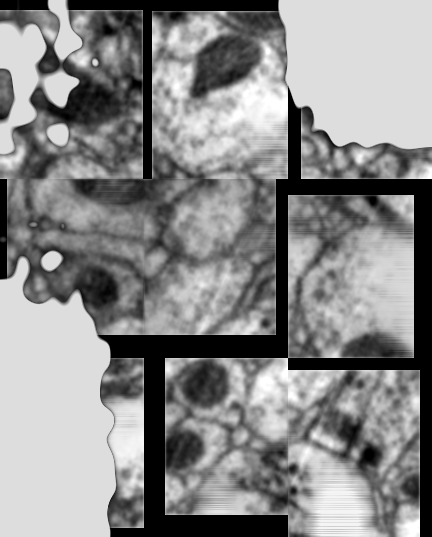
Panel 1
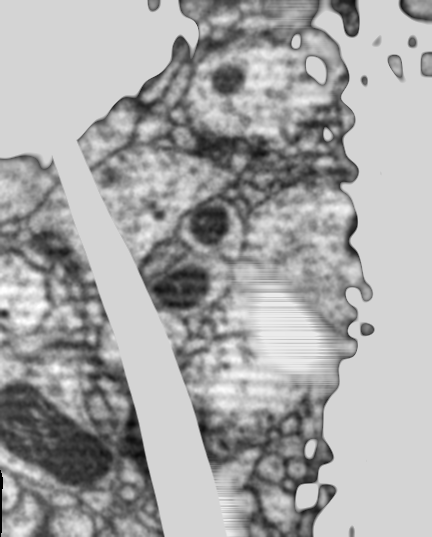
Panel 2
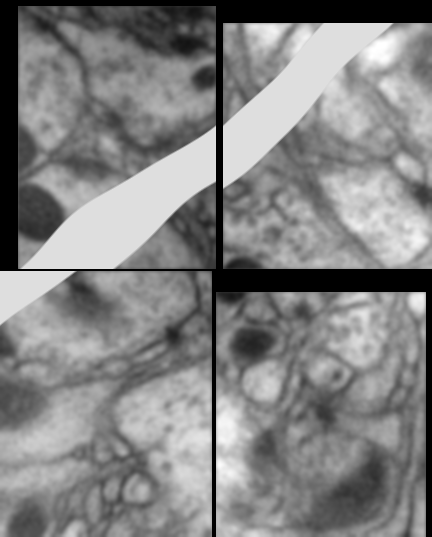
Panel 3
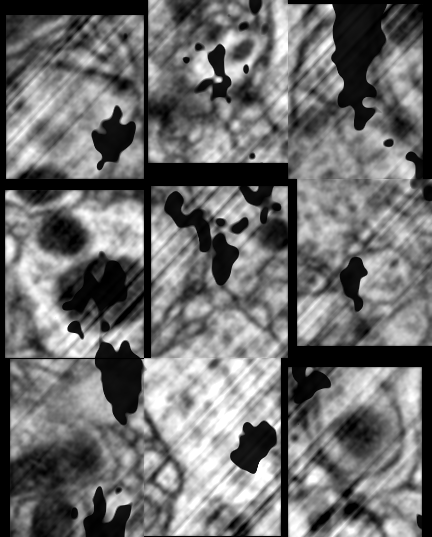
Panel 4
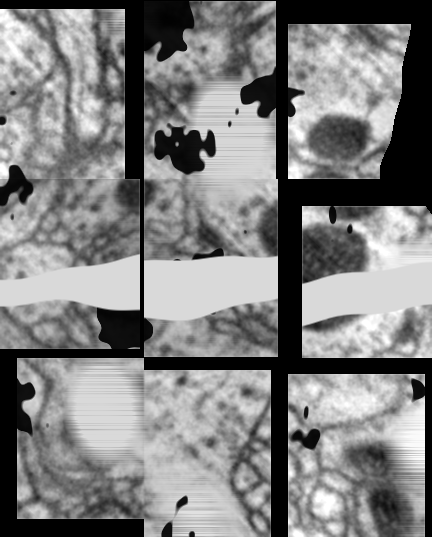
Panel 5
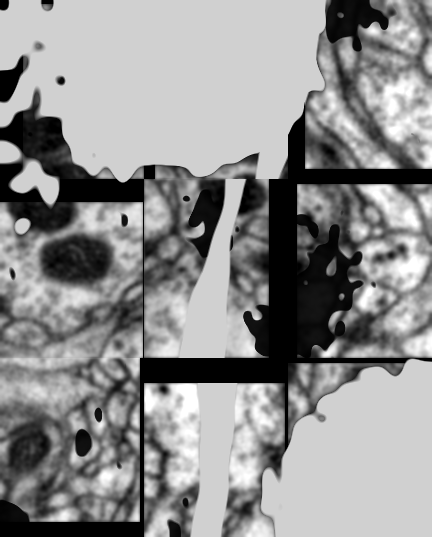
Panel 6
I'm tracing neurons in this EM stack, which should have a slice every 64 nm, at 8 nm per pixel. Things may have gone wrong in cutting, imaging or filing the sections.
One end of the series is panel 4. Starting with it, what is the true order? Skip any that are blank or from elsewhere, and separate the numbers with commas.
4, 5, 6, 3, 1, 2

